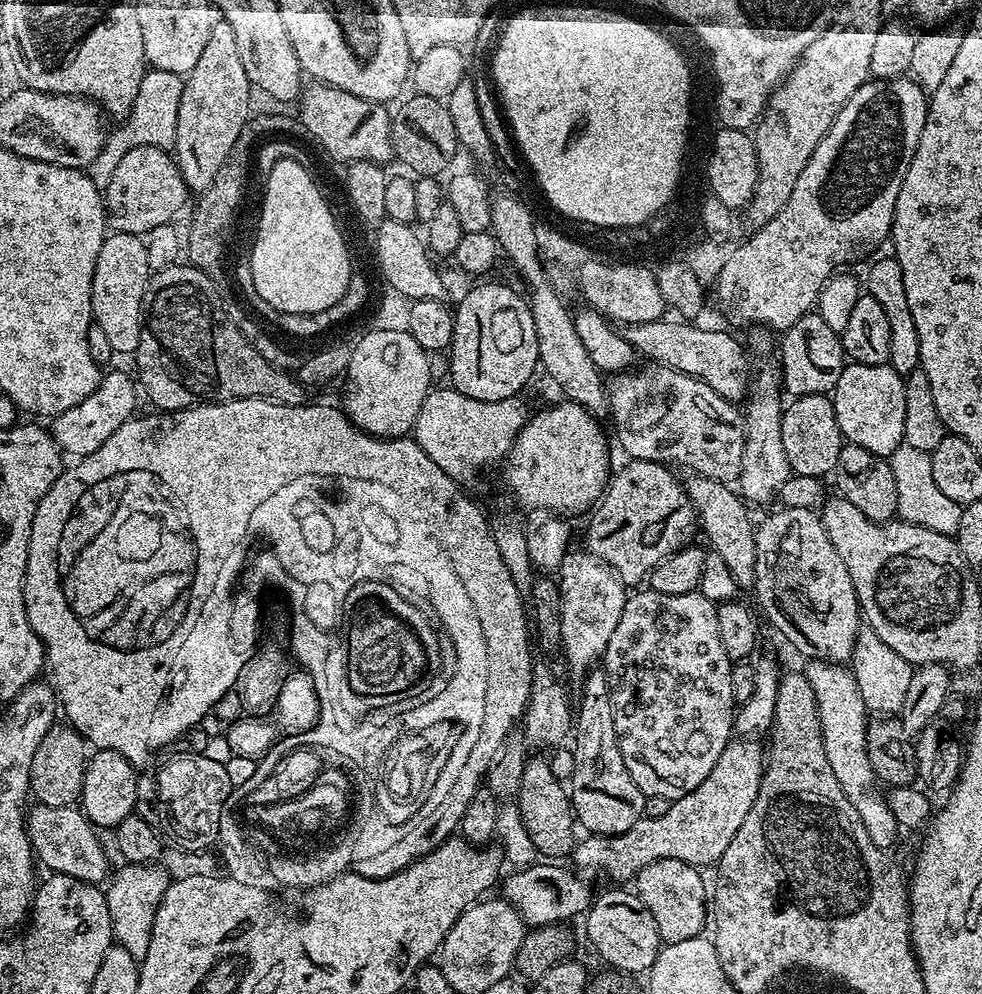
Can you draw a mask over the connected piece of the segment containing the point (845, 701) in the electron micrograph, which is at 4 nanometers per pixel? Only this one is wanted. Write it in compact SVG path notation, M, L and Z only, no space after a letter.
M813 660L803 669L804 676L814 690L814 698L818 706L822 742L826 750L826 759L834 770L834 778L838 778L838 786L850 798L854 810L858 810L858 818L862 818L862 826L866 826L866 834L870 834L870 842L885 850L891 849L896 835L902 832L894 814L890 814L888 801L883 795L872 792L878 788L878 781L870 754L866 746L866 734L870 723L870 713L862 702L862 694L847 667L830 664L826 660Z

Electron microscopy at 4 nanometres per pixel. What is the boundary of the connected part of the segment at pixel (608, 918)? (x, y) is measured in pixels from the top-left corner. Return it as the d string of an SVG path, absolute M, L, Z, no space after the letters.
M614 890L602 896L597 895L585 915L586 934L597 952L607 961L609 967L625 973L645 973L656 961L662 947L657 923L650 910L635 893Z

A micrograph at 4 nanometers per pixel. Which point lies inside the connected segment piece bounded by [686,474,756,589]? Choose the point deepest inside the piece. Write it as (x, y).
(722, 514)

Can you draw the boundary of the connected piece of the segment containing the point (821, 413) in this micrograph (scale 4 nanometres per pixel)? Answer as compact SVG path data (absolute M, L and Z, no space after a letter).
M827 395L798 396L785 407L782 418L782 446L786 450L786 462L797 476L819 476L835 473L845 439L834 414L834 406Z

